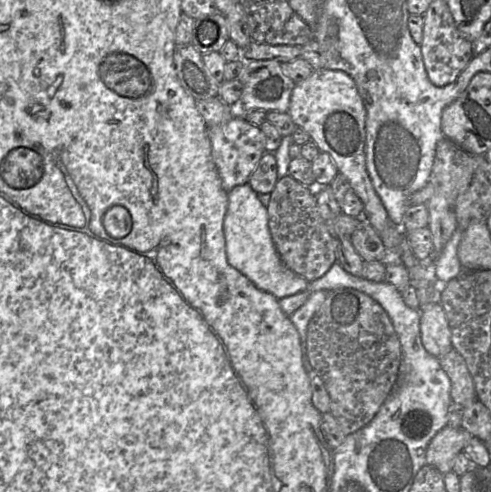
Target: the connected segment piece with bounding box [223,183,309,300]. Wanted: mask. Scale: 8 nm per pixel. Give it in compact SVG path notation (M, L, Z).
M248 183L237 185L228 192L228 207L223 221L225 251L228 263L247 277L257 288L278 300L307 289L309 282L282 263L273 244L267 208Z

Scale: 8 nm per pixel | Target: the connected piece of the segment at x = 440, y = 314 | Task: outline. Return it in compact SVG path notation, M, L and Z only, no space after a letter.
M429 303L419 308L422 345L432 356L440 359L453 347L447 317L440 303Z

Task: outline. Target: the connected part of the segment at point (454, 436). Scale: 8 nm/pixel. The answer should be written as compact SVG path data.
M462 428L442 429L427 447L426 465L437 469L443 475L451 472L455 458L459 453L464 452L464 448L473 437Z

